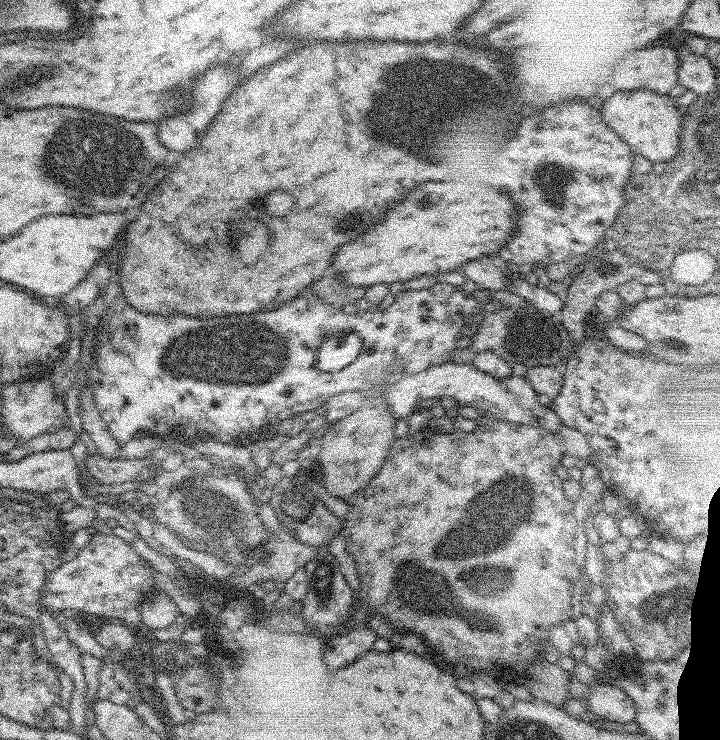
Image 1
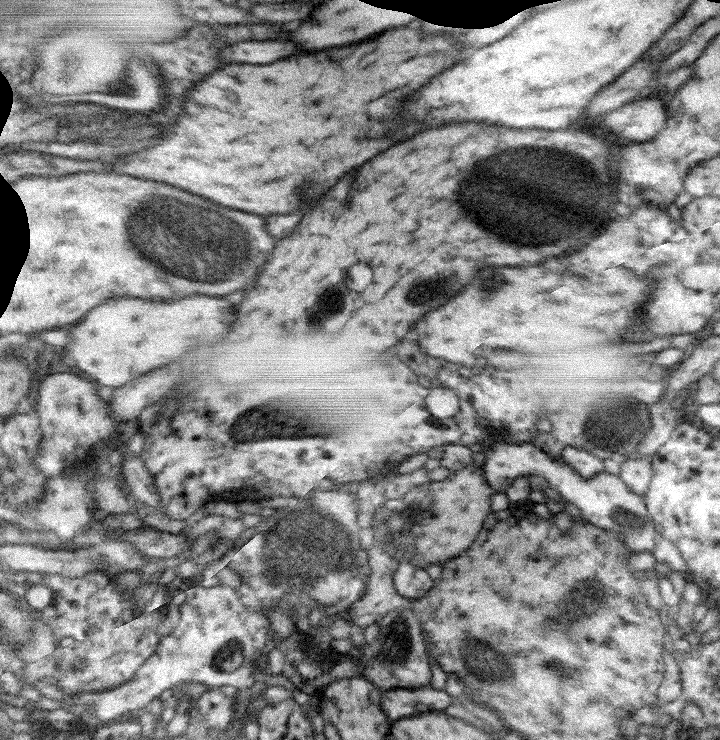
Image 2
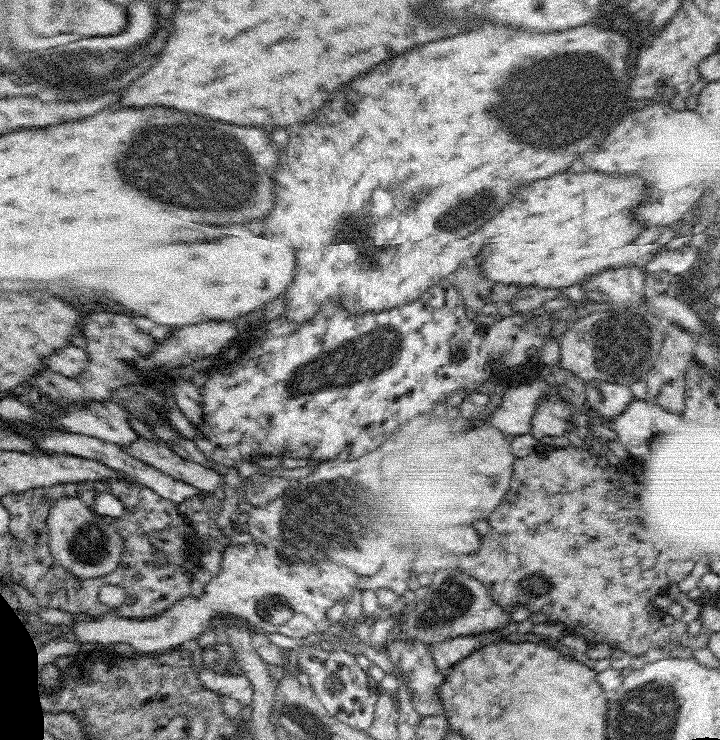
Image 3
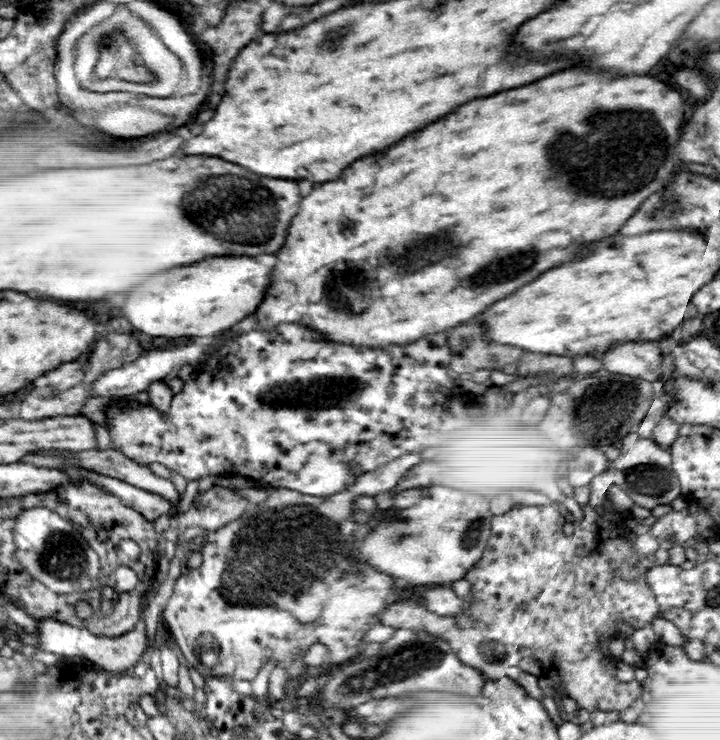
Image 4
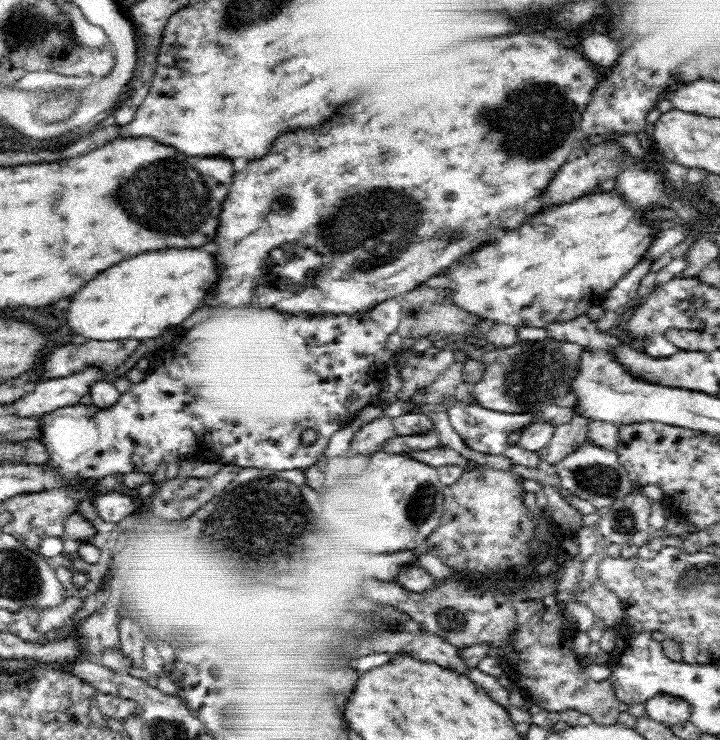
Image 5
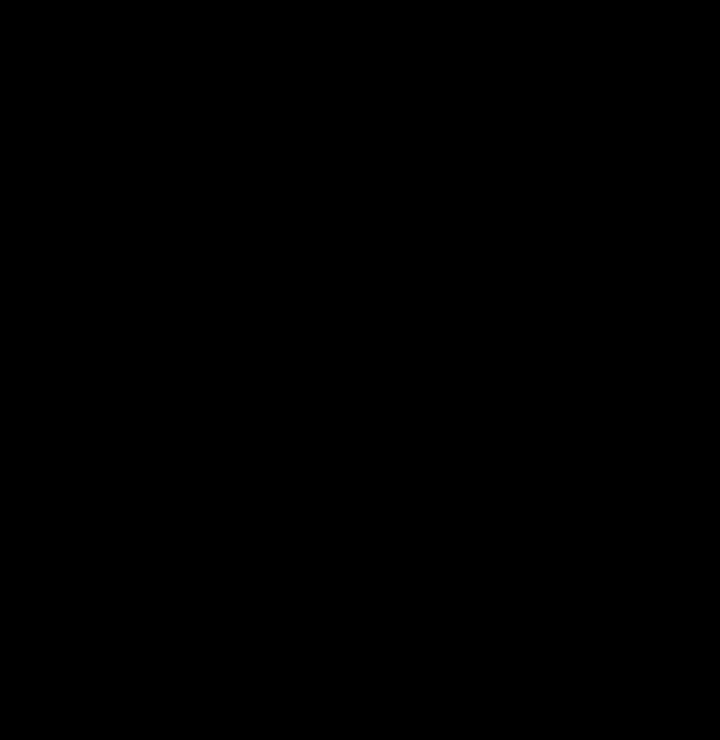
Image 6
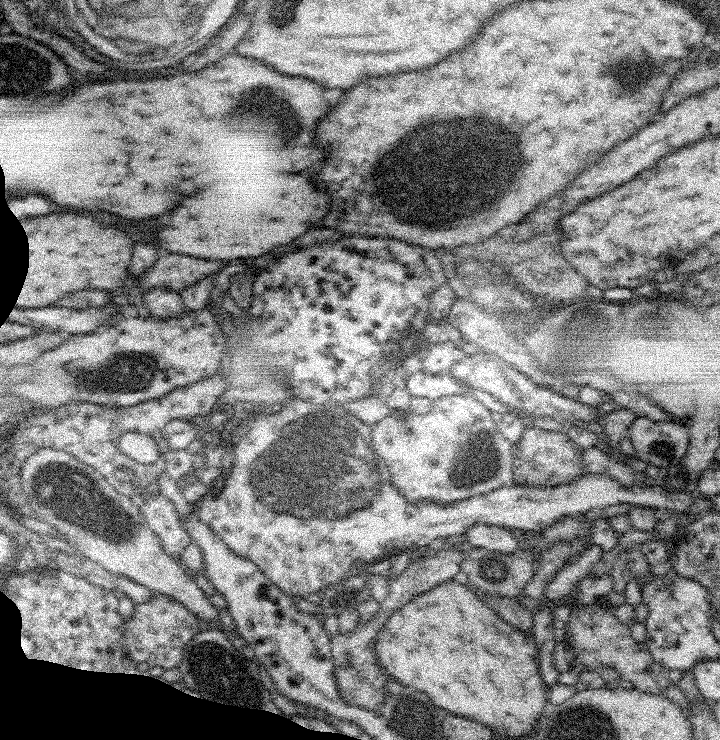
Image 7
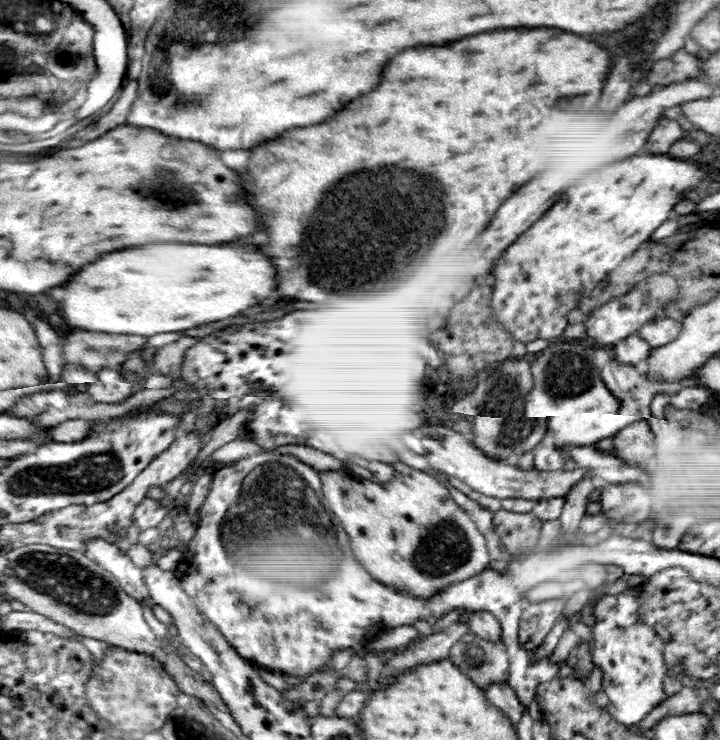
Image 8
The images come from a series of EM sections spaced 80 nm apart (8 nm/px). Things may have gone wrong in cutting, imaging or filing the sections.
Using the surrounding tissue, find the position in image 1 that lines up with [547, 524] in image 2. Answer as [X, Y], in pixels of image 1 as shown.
[461, 439]

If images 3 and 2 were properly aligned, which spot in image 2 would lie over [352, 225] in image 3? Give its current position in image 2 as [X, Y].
[331, 300]

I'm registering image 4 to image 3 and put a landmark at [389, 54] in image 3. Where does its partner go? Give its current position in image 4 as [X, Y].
[423, 115]

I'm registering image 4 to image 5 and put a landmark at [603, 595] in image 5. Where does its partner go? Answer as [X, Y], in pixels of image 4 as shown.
[640, 601]

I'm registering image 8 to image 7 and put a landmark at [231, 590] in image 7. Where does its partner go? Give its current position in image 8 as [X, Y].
[206, 657]

